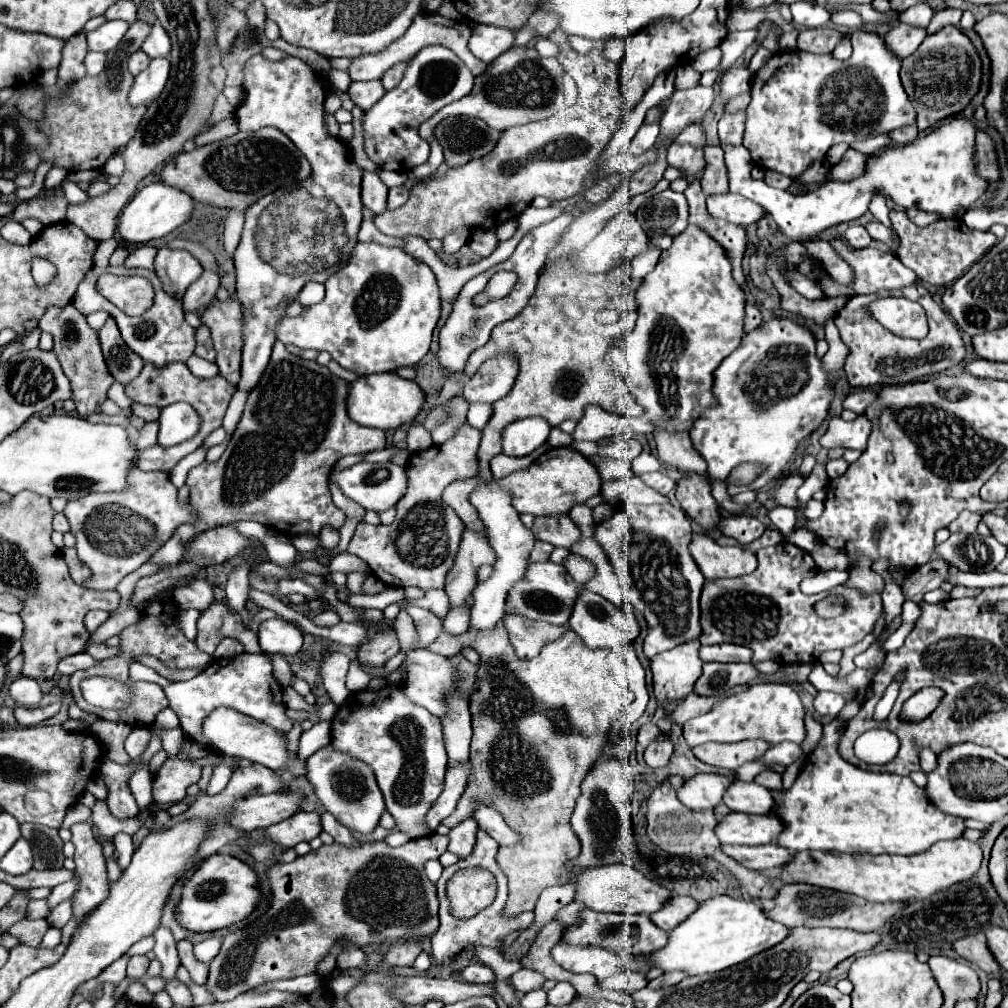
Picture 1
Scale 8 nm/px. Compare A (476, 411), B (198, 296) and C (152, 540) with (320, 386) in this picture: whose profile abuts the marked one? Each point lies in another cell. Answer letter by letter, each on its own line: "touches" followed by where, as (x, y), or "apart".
A: apart
B: apart
C: touches (177, 528)

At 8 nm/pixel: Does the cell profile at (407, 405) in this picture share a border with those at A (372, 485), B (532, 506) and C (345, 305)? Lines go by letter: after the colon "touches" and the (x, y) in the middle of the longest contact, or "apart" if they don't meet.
A: apart
B: apart
C: touches (376, 372)

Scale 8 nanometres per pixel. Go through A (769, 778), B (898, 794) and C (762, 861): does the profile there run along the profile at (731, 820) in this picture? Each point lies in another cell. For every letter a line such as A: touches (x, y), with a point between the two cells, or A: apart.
A: apart
B: touches (782, 826)
C: touches (748, 844)

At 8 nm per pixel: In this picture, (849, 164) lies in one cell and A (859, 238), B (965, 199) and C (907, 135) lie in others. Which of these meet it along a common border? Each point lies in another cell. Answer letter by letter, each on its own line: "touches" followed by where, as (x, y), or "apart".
A: apart
B: touches (853, 178)
C: apart

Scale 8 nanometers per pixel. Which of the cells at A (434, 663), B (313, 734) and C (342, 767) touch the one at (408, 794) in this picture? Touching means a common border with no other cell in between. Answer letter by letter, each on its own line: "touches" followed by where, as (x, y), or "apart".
A: touches (417, 704)
B: touches (330, 732)
C: touches (369, 767)

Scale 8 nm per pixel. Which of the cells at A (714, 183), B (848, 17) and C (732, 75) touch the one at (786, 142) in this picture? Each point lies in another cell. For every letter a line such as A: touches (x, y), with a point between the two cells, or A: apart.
A: apart
B: touches (856, 29)
C: touches (751, 83)

